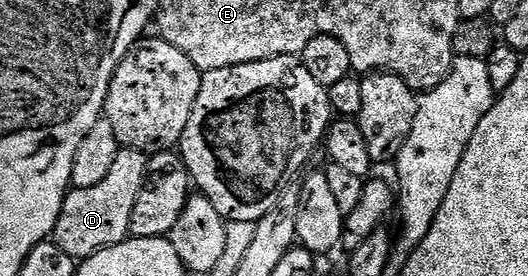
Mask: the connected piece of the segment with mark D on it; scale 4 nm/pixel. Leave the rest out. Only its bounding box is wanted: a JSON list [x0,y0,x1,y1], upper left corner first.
[52,148,147,259]

